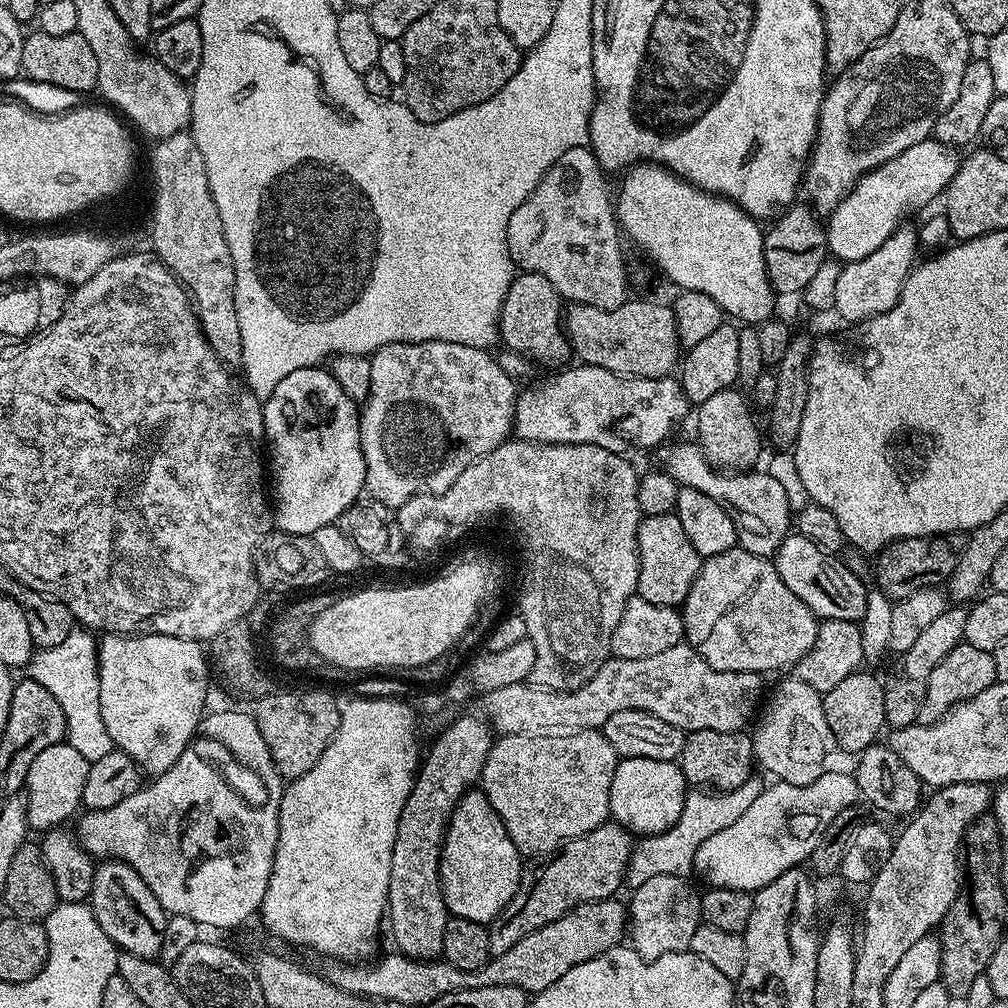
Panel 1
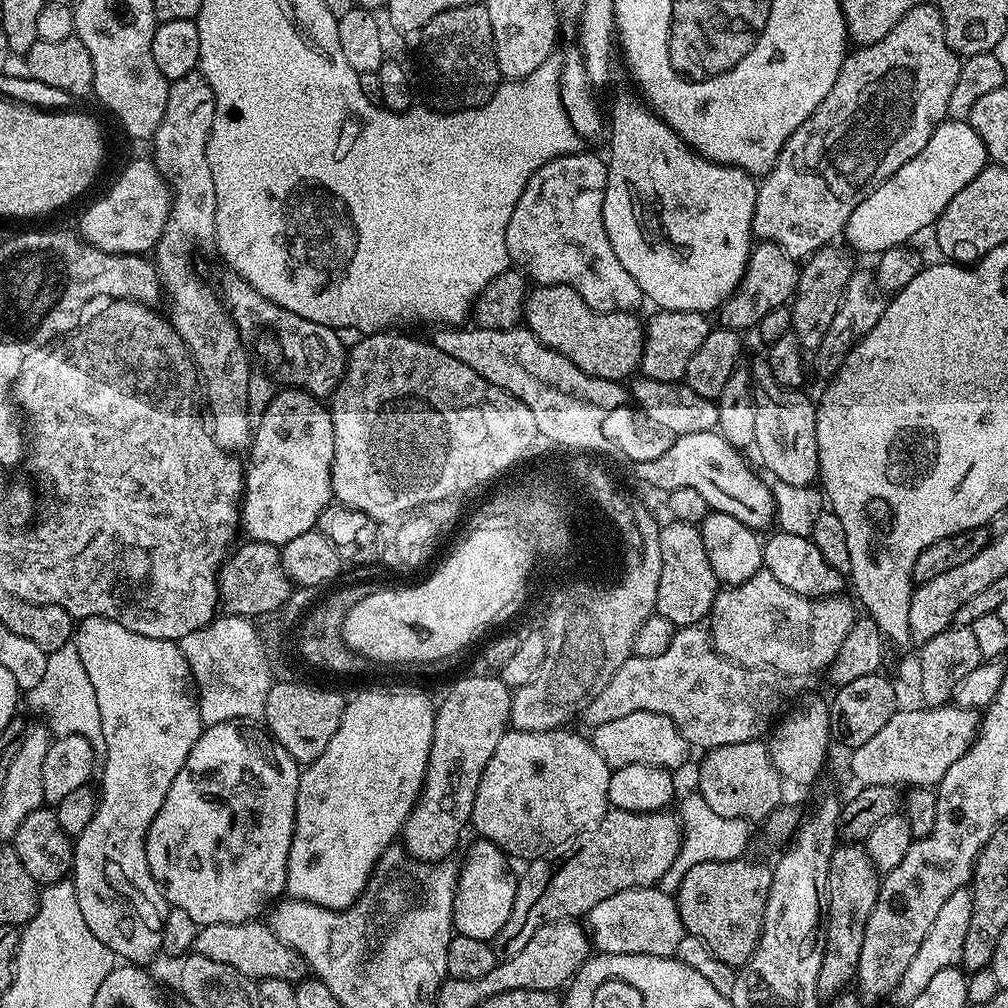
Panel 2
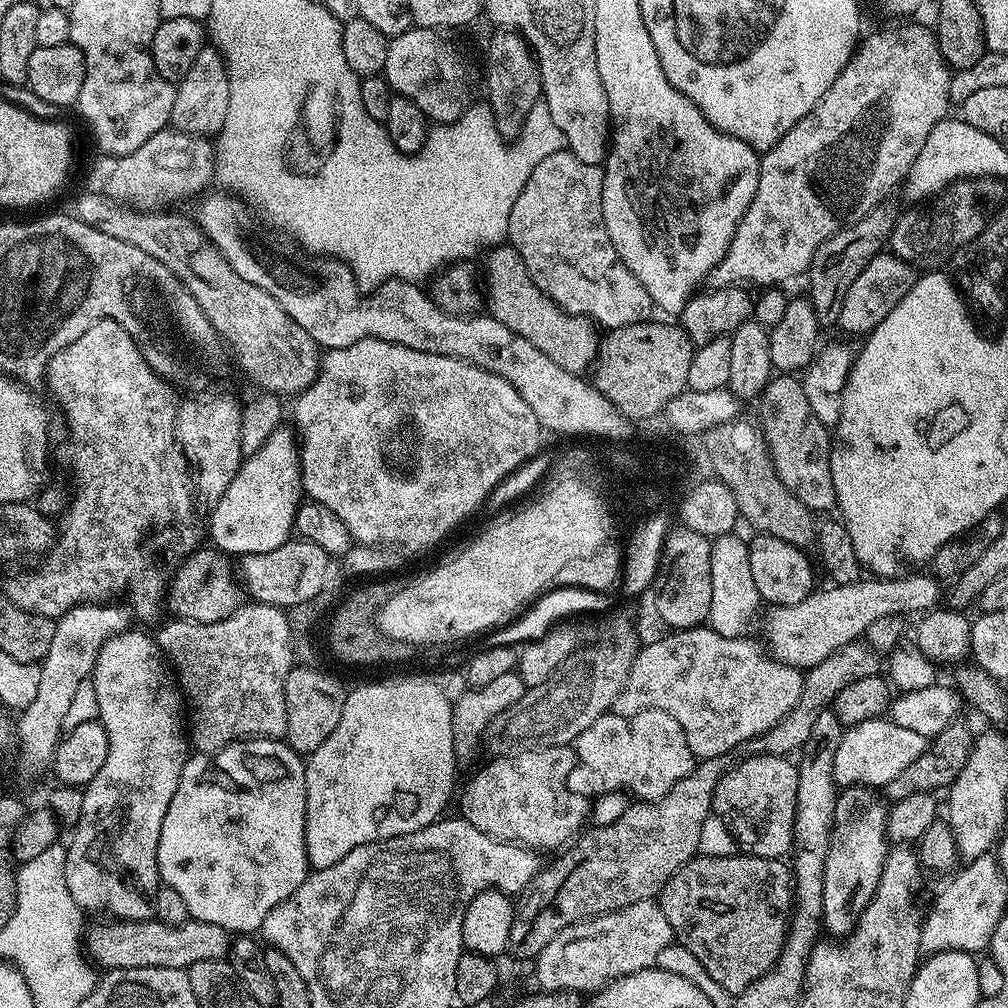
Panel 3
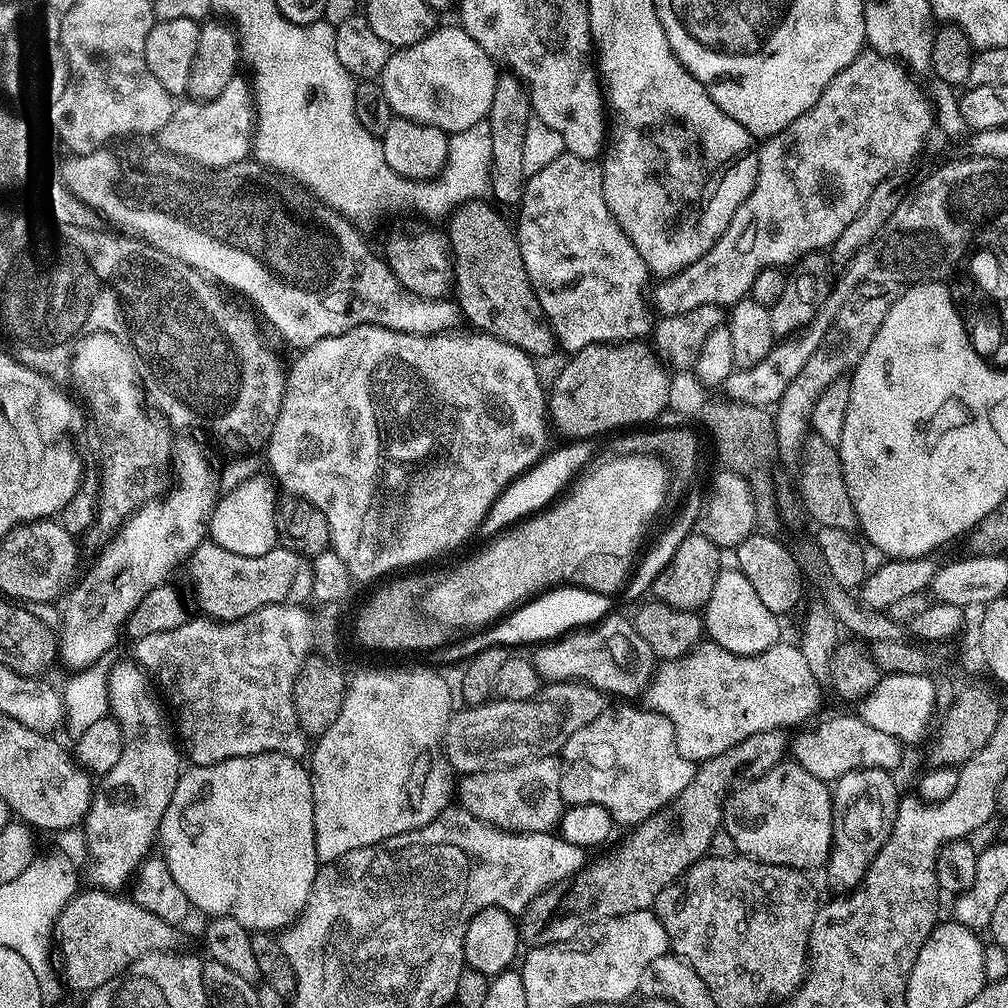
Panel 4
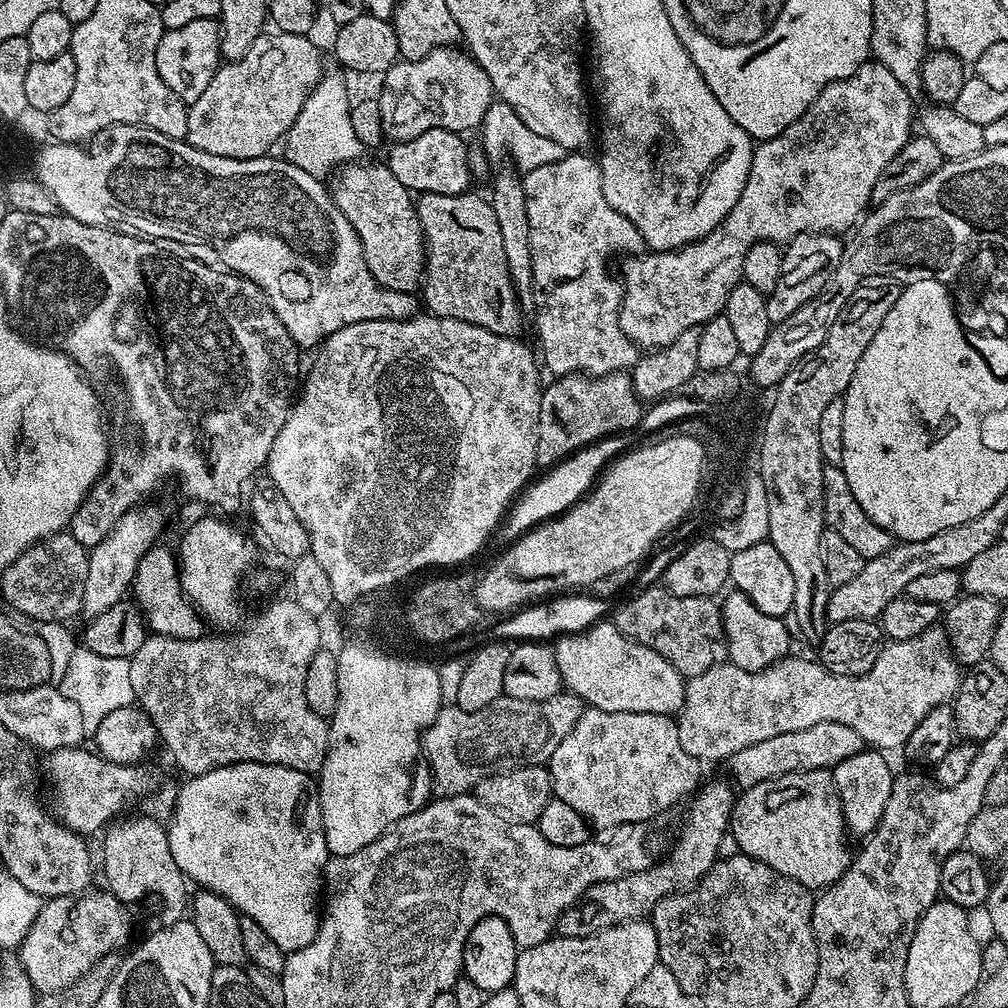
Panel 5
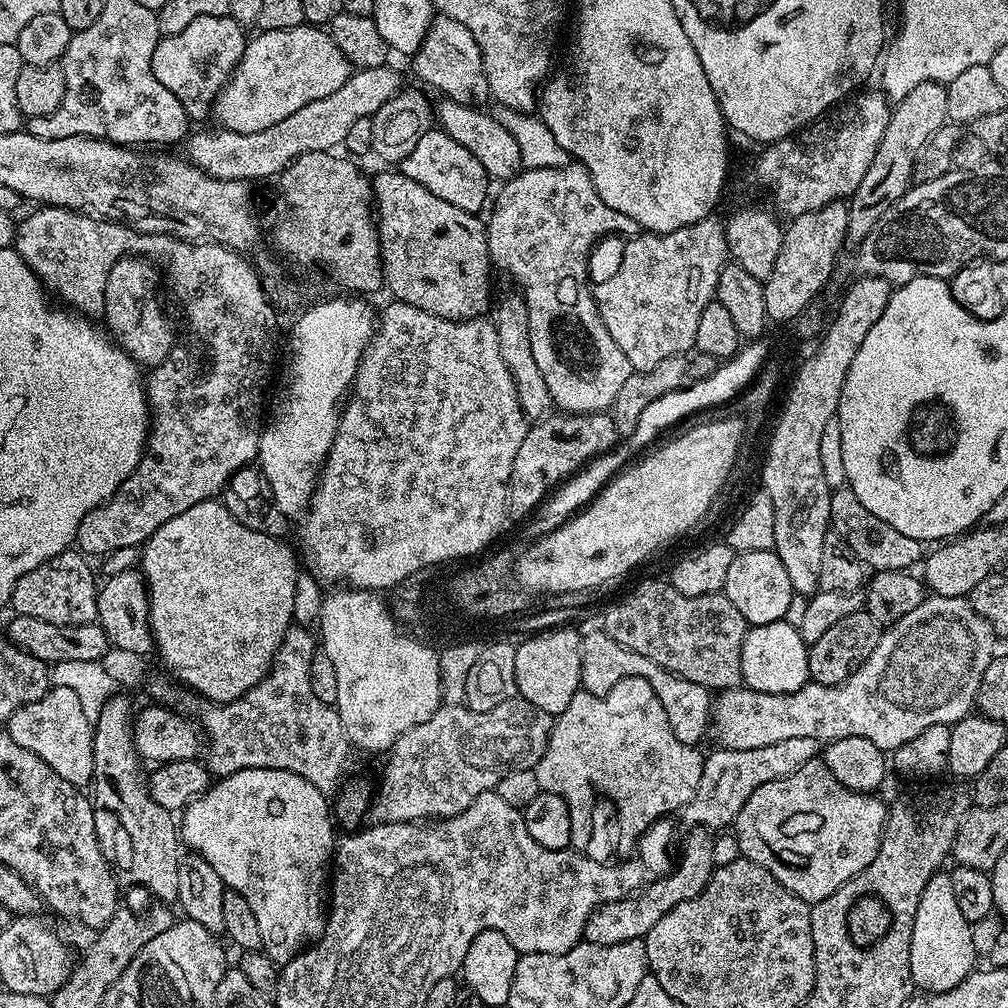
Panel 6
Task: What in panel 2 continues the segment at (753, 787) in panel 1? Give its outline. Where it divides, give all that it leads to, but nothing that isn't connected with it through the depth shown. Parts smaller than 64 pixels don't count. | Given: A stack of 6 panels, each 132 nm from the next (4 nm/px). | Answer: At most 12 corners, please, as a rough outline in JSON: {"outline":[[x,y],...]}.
{"outline":[[692,793],[678,811],[678,847],[659,887],[675,893],[701,862],[739,860],[749,821],[722,818]]}

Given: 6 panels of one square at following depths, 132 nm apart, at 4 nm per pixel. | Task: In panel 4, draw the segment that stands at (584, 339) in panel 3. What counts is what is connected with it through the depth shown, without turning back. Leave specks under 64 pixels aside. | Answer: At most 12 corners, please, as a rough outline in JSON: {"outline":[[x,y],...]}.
{"outline":[[451,213],[454,299],[477,333],[548,356],[554,335],[507,224]]}

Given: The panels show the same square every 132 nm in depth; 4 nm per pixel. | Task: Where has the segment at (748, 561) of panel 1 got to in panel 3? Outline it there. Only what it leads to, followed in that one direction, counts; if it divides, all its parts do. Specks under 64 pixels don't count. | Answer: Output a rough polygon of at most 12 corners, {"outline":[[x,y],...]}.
{"outline":[[931,575],[861,578],[769,607],[771,655],[807,670],[877,618],[935,609]]}

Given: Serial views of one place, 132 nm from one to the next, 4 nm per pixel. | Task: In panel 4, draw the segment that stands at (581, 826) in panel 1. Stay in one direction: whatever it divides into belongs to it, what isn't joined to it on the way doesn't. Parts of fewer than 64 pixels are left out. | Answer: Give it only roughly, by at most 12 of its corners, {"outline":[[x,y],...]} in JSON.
{"outline":[[561,769],[461,775],[459,807],[503,832],[552,832]]}

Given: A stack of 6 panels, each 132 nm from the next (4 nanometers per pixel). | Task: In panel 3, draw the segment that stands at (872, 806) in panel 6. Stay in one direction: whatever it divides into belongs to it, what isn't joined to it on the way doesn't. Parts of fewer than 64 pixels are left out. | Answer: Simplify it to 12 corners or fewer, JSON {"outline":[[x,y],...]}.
{"outline":[[748,754],[712,791],[741,853],[792,852],[800,769]]}

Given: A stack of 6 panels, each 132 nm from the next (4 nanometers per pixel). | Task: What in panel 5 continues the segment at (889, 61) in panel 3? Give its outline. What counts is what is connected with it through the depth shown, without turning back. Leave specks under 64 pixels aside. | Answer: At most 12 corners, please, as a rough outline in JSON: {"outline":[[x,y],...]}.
{"outline":[[875,62],[753,147],[719,228],[623,261],[641,350],[721,315],[746,250],[847,233],[914,135]]}

